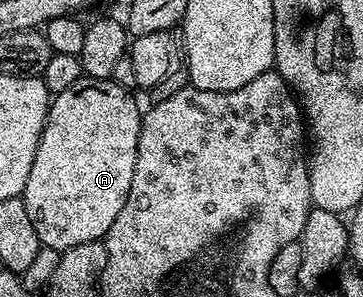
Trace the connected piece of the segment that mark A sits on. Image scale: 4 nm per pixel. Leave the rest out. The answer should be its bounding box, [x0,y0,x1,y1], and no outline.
[21,75,143,251]

